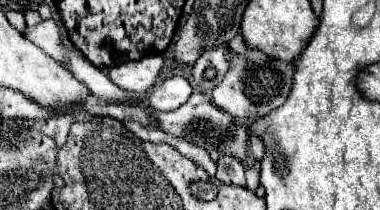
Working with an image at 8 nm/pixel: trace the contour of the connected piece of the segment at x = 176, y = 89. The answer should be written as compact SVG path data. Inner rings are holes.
M169 76L159 80L153 90L147 96L147 104L153 110L161 110L161 112L169 112L179 108L181 104L185 104L191 96L191 84L183 78L183 76Z

